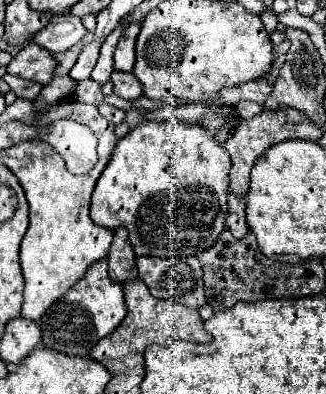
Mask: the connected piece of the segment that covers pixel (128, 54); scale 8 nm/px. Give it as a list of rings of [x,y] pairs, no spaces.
[[[131,22],[119,42],[117,42],[117,48],[115,48],[115,70],[123,70],[123,72],[131,72],[133,70],[133,64],[135,64],[135,40],[137,40],[137,34],[141,30],[141,24],[139,22]]]

